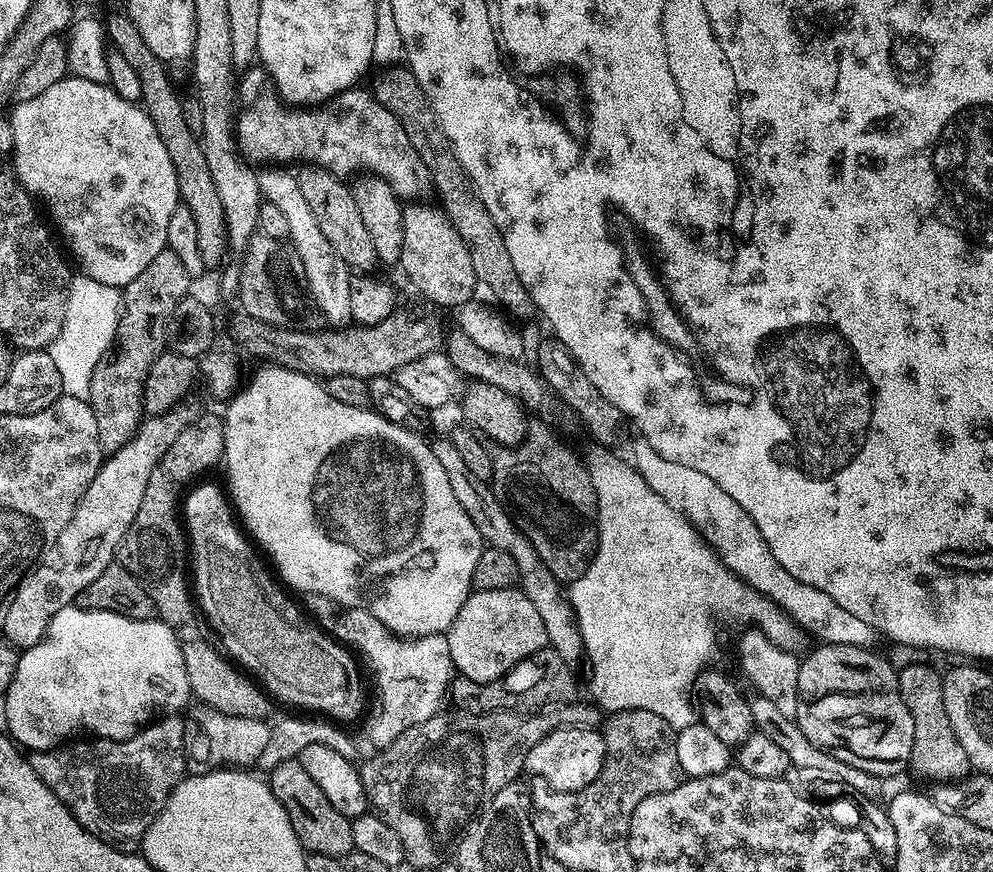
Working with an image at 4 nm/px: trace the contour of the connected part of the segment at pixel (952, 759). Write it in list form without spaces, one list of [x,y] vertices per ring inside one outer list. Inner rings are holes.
[[[931,663],[911,664],[897,671],[898,686],[902,702],[906,702],[906,710],[910,710],[910,718],[914,720],[914,746],[910,772],[921,776],[924,780],[937,780],[944,784],[947,780],[963,781],[969,775],[970,765],[966,758],[966,750],[962,750],[962,742],[954,734],[950,726],[950,718],[946,718],[946,706],[942,698],[944,685],[941,673],[932,669]]]

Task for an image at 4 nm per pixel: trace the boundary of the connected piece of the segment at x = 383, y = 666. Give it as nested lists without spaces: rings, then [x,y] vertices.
[[[309,592],[303,597],[302,604],[308,616],[321,628],[361,657],[364,655],[369,666],[376,671],[376,684],[380,687],[380,713],[368,728],[368,736],[376,747],[373,749],[390,747],[406,730],[426,722],[441,711],[443,704],[440,703],[449,695],[454,679],[450,646],[443,635],[401,638],[364,608],[342,610],[342,605],[334,602],[334,598],[326,598],[326,594]]]

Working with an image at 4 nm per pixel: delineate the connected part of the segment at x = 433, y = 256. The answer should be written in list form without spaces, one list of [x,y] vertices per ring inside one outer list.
[[[412,202],[405,207],[402,218],[402,254],[399,267],[404,268],[408,280],[440,308],[460,309],[477,295],[478,281],[470,263],[470,250],[462,242],[458,230],[448,221],[443,211],[427,208],[424,202]]]

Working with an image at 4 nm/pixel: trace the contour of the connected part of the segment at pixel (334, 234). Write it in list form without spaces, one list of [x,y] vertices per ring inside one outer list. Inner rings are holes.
[[[315,166],[303,167],[297,173],[297,179],[300,189],[305,197],[311,211],[314,214],[314,219],[323,235],[329,240],[330,246],[334,246],[334,254],[338,254],[338,258],[342,258],[348,263],[349,269],[355,270],[360,274],[368,274],[373,271],[372,267],[377,267],[378,261],[374,254],[374,245],[370,234],[367,233],[366,226],[363,225],[362,214],[359,213],[356,196],[353,195],[351,187],[341,178],[333,175],[332,172],[326,171],[324,168]]]

